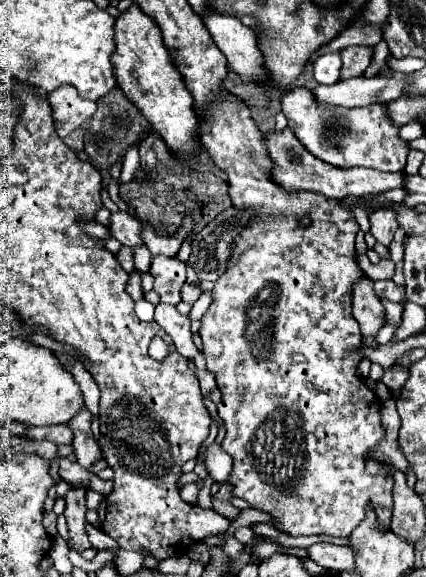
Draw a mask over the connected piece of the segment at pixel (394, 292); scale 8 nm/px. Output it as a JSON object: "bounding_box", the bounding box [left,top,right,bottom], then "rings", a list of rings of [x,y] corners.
{"bounding_box":[375,280,407,302],"rings":[[[377,280],[375,292],[379,298],[389,298],[393,302],[407,302],[405,290],[401,286],[397,286],[393,280]]]}

